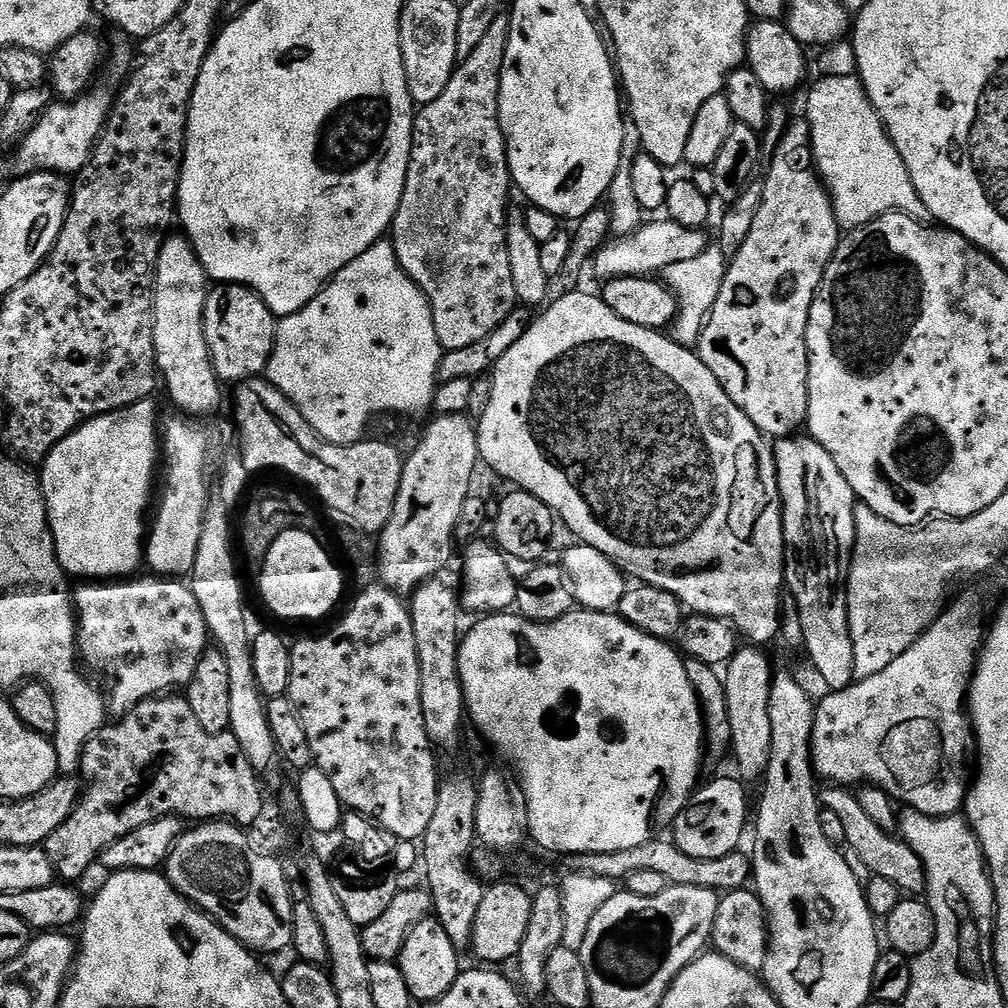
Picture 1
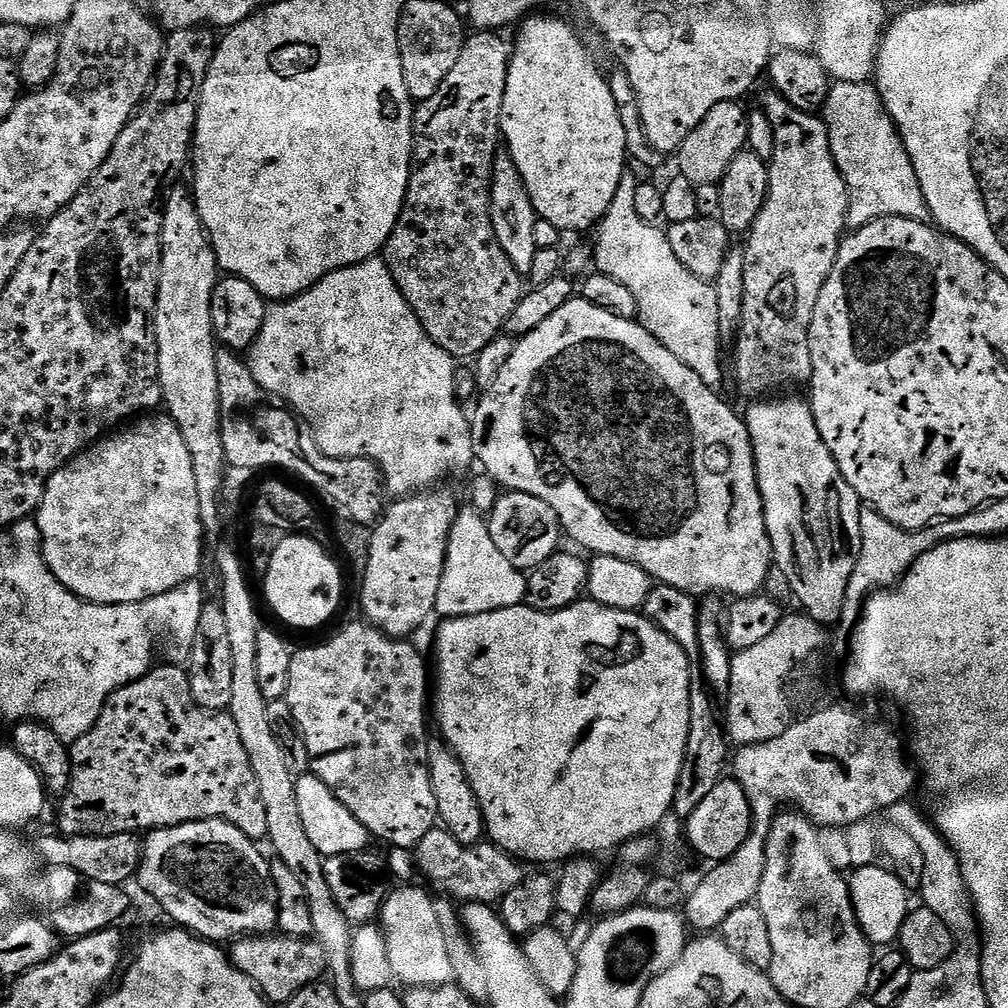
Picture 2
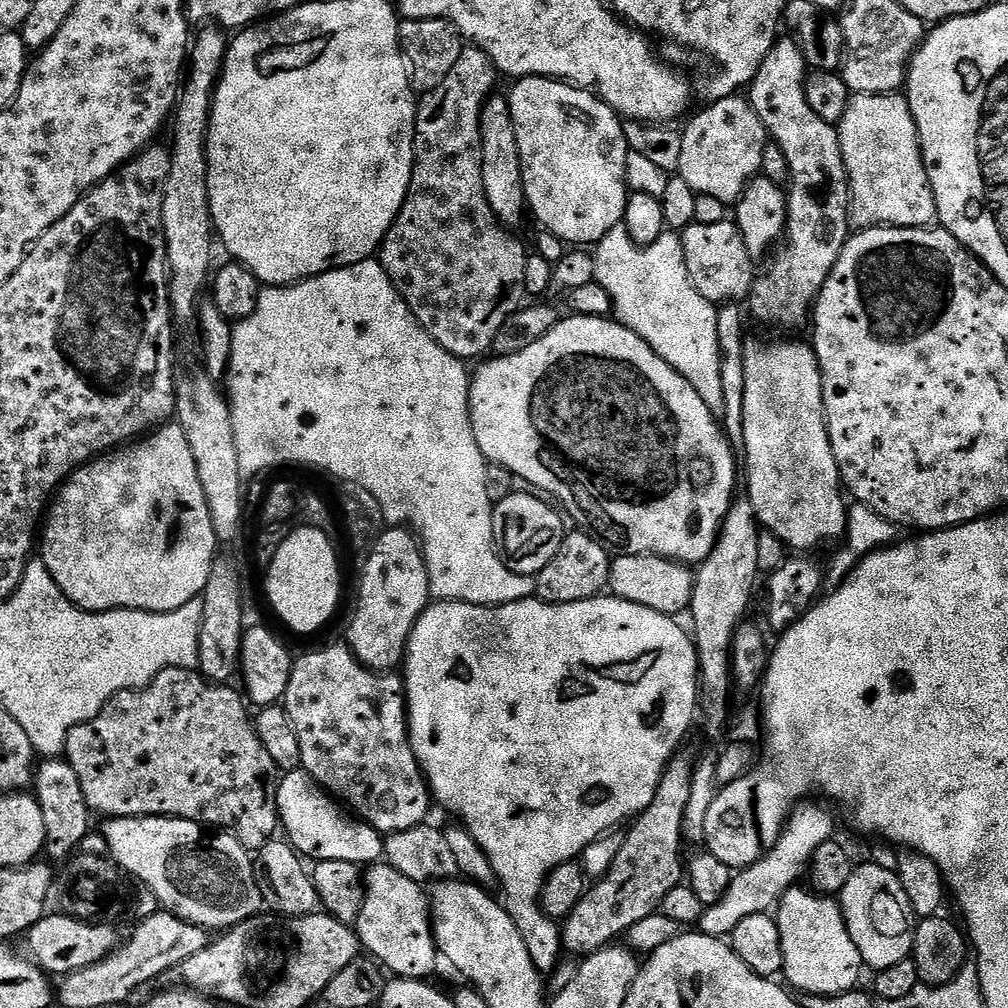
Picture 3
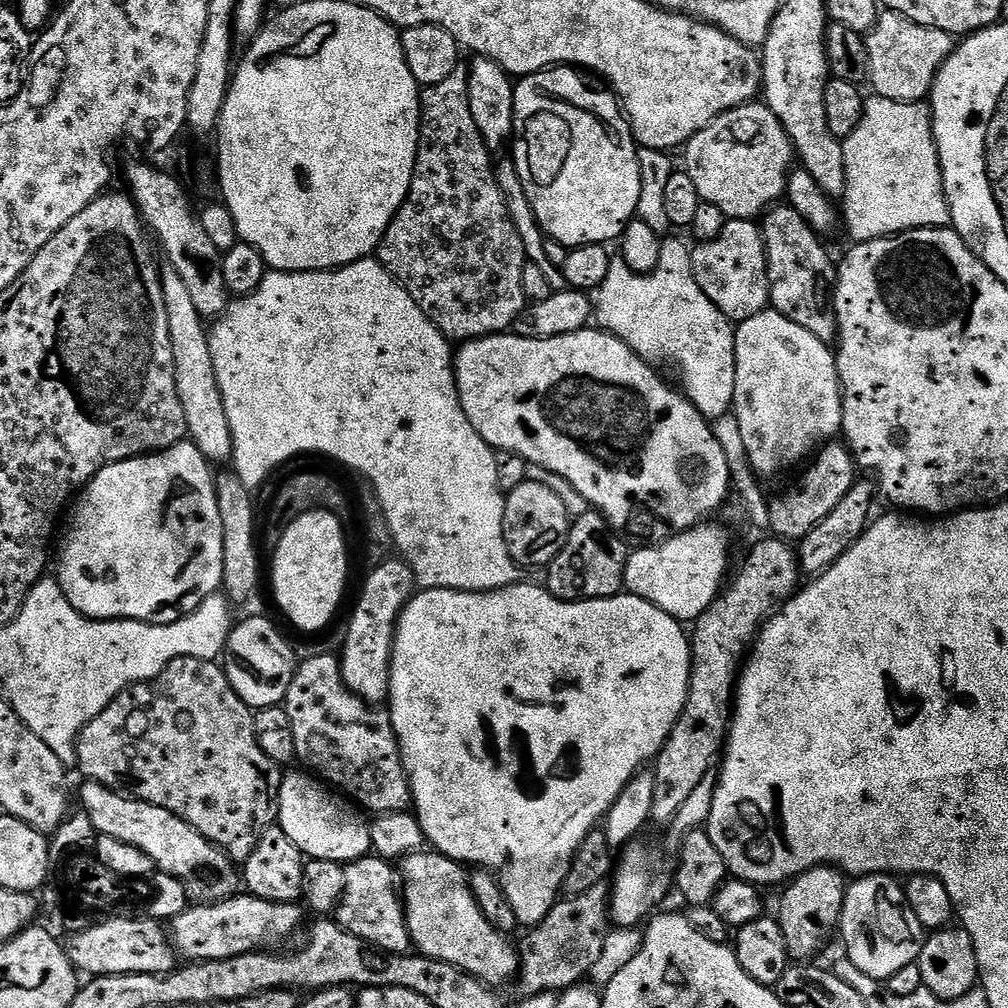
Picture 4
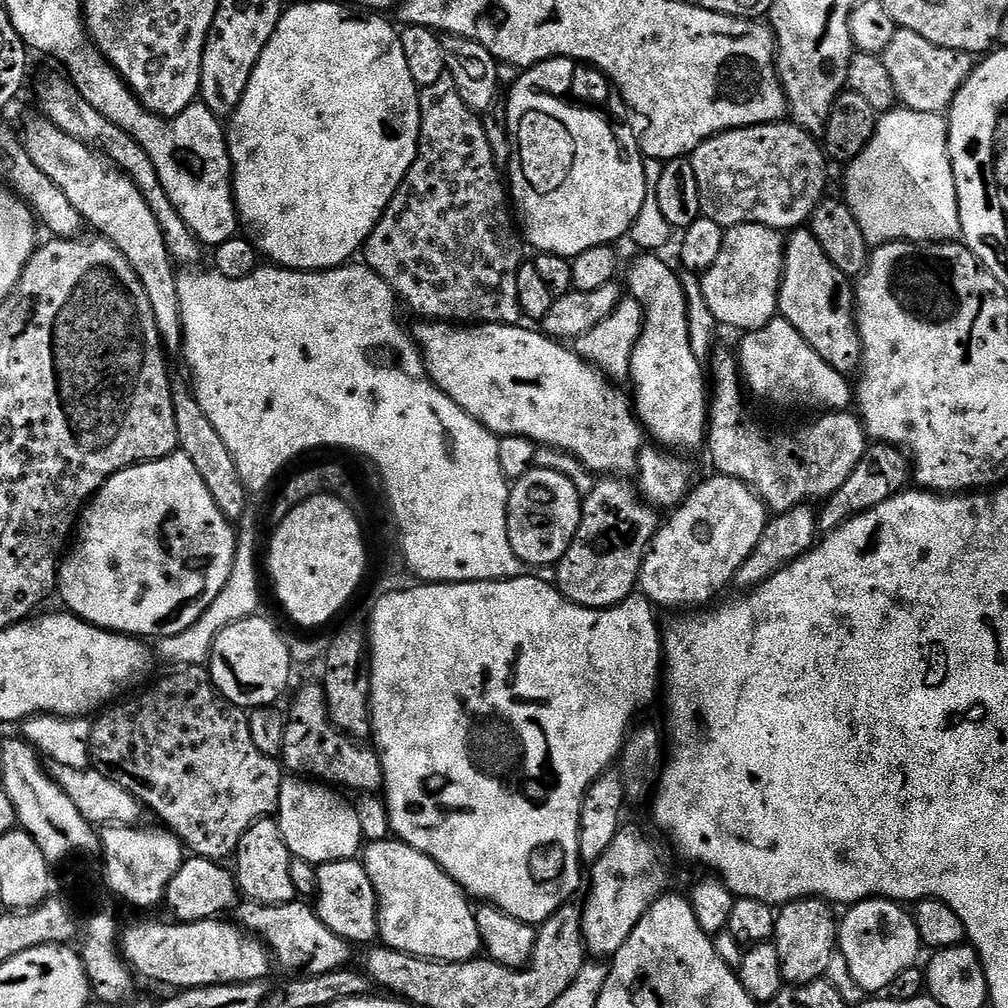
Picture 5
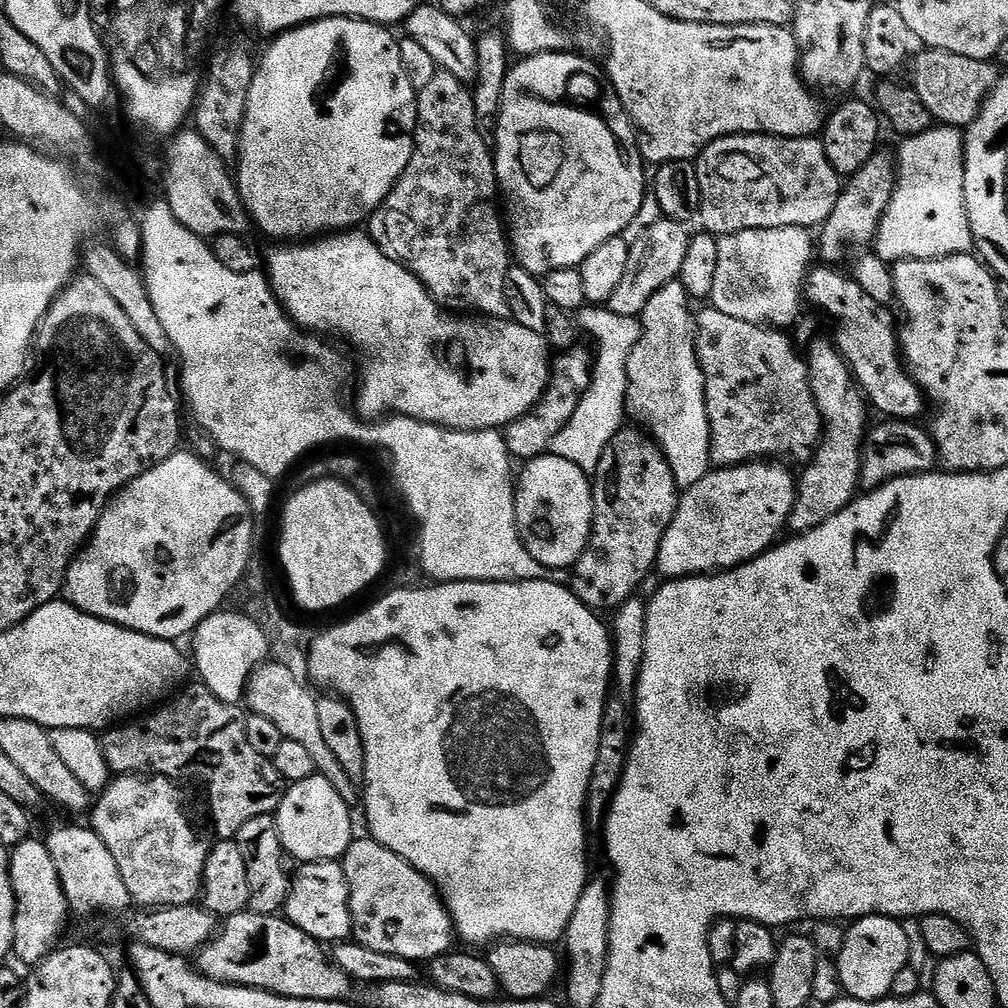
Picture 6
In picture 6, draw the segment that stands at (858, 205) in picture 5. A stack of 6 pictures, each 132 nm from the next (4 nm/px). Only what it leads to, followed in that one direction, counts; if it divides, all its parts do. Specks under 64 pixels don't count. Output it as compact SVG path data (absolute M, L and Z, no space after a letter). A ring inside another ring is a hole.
M933 126L917 136L909 136L903 141L900 148L900 164L898 160L898 175L896 177L896 189L890 198L890 206L884 211L884 217L880 219L880 229L876 232L874 252L887 262L897 260L941 260L947 256L963 256L971 253L974 248L972 231L968 225L968 211L964 201L964 132L951 126Z

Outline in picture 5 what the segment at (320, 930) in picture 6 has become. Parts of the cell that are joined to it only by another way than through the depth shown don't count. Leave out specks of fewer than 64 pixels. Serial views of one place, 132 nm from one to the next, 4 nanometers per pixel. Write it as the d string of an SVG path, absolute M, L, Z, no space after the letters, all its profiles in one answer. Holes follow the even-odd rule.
M356 858L330 861L319 865L316 873L318 890L314 897L314 909L322 922L352 946L371 945L380 934L380 911L374 882L370 882L370 874L366 874L363 863Z

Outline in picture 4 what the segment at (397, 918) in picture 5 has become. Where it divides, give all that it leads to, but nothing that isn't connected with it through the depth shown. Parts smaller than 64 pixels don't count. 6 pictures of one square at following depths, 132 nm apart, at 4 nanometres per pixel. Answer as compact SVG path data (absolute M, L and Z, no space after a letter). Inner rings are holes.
M421 850L404 857L398 864L398 876L402 881L402 899L404 901L404 917L408 920L408 932L412 935L415 951L422 956L429 956L447 964L453 964L476 976L484 984L501 986L508 979L515 977L520 971L520 958L517 945L511 944L505 933L499 932L490 922L486 922L486 914L478 910L478 902L474 902L474 894L468 885L469 873L456 861L435 850Z

